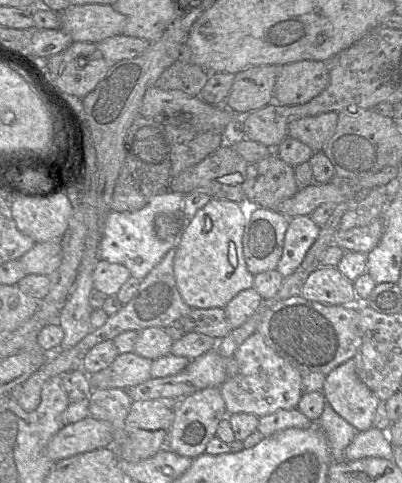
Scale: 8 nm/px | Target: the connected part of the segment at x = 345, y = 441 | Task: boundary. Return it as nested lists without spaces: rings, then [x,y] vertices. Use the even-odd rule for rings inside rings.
[[[326,399],[323,412],[314,423],[322,430],[329,443],[332,460],[342,460],[344,450],[357,433],[356,429],[340,417]]]

